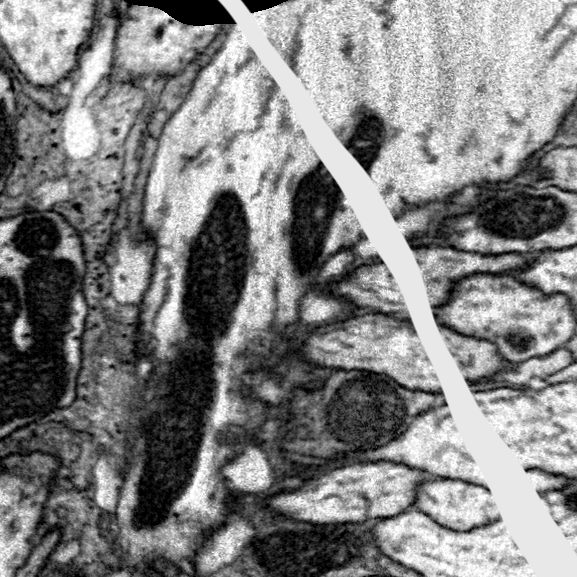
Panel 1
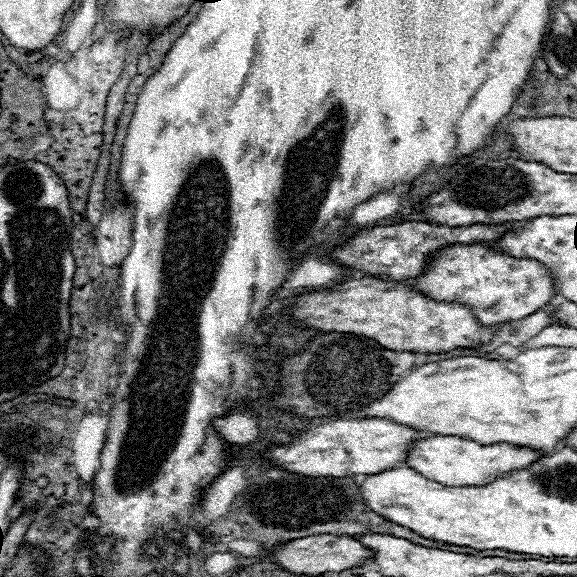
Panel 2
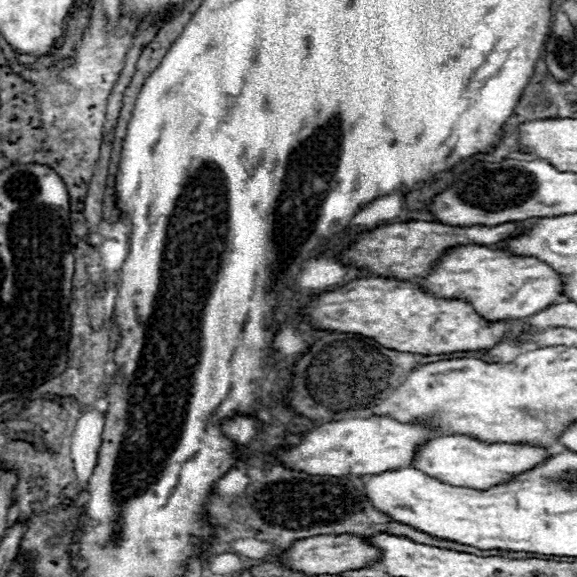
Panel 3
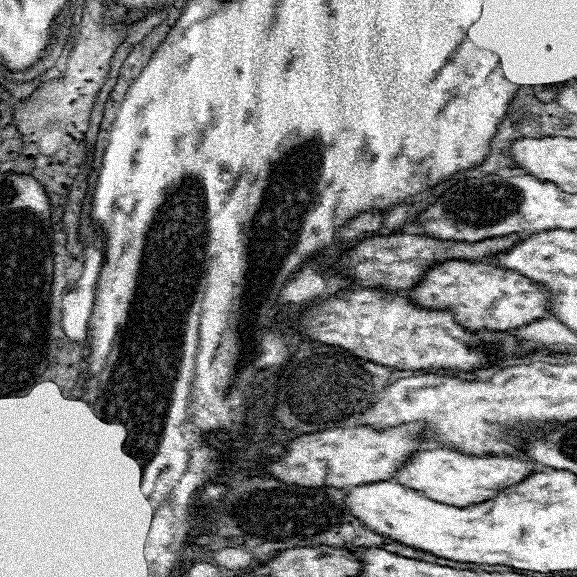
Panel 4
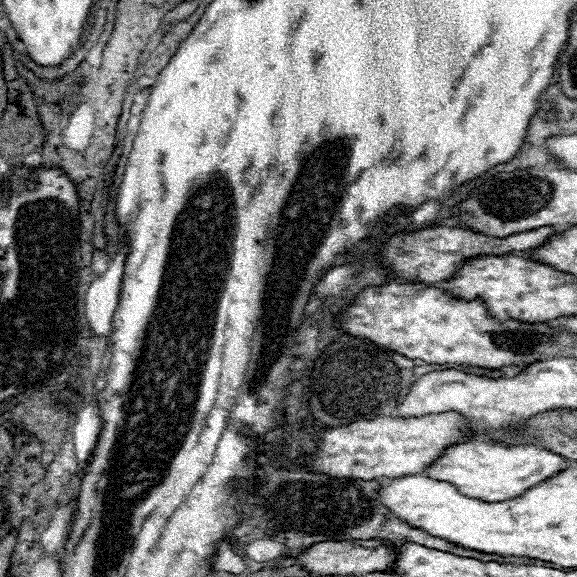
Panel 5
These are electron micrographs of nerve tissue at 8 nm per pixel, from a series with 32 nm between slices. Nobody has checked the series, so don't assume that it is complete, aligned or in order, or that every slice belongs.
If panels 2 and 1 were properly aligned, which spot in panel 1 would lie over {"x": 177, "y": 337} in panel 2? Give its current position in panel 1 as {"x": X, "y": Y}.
{"x": 194, "y": 377}

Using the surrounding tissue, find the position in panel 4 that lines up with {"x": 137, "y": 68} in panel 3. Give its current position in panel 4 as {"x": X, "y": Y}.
{"x": 120, "y": 76}

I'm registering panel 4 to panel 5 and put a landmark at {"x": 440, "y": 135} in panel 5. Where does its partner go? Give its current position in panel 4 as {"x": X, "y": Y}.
{"x": 411, "y": 142}

